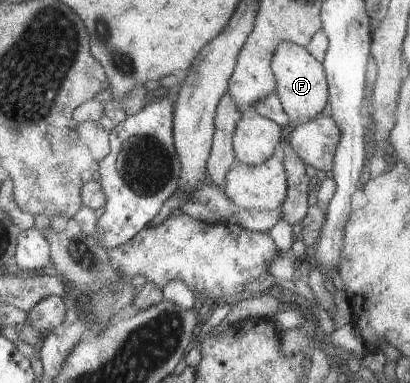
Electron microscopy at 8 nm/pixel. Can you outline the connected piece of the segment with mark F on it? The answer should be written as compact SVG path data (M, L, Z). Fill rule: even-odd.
M285 41L277 48L272 60L273 72L277 80L277 93L284 110L298 124L305 124L317 118L330 102L330 87L324 62L319 62L306 47Z

